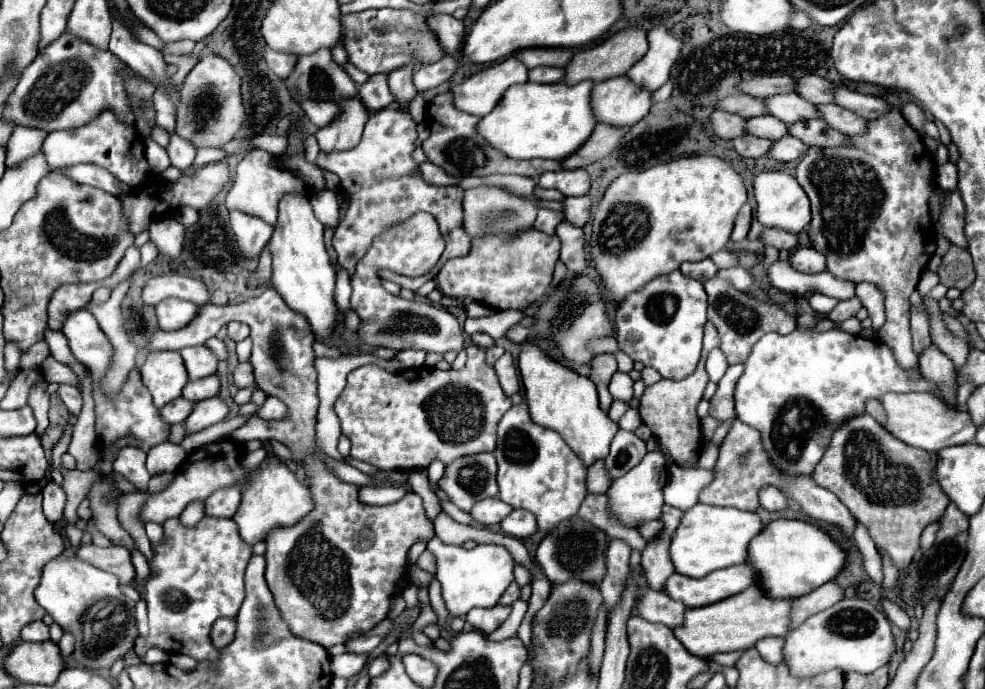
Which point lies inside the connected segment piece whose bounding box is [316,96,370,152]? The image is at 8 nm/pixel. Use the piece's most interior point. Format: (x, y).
(345, 132)

